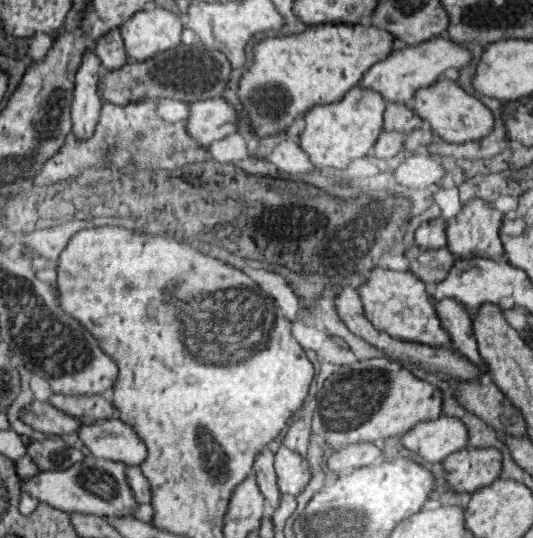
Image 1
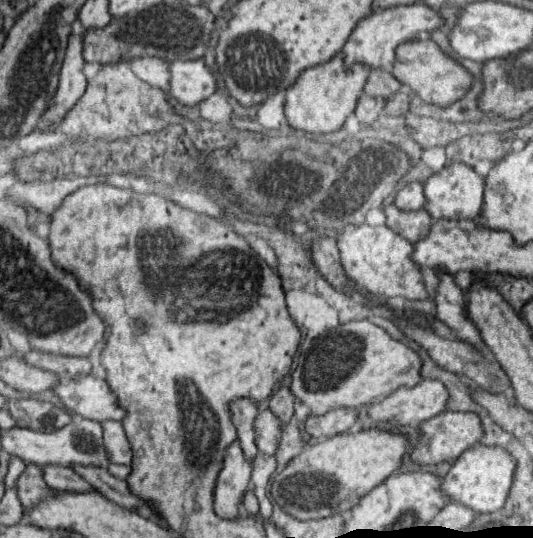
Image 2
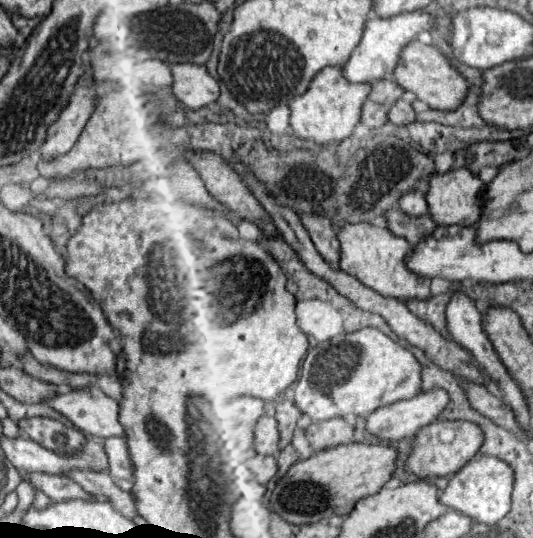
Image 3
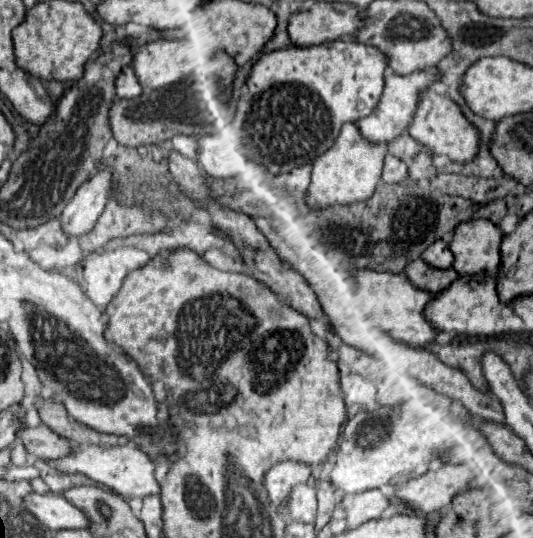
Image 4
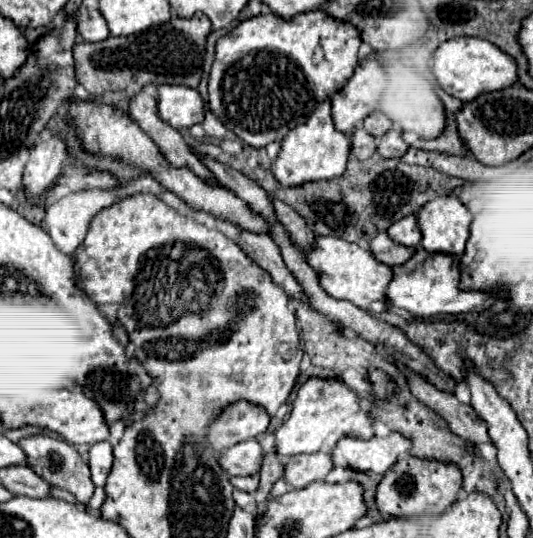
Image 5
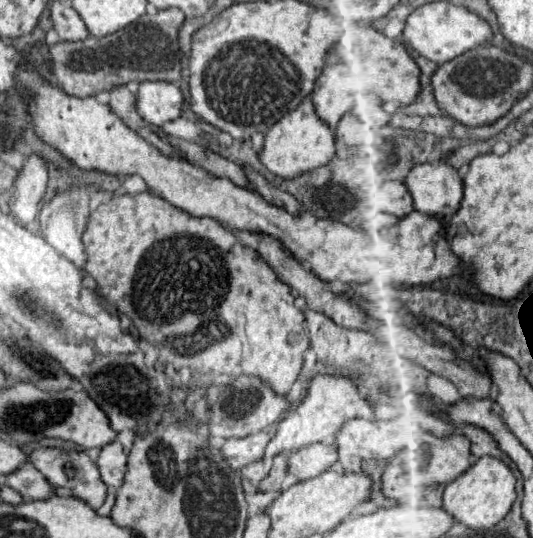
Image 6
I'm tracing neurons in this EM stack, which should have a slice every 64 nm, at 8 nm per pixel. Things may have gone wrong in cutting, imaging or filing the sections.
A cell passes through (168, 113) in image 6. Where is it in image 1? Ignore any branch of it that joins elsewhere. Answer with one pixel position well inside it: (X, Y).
(209, 120)

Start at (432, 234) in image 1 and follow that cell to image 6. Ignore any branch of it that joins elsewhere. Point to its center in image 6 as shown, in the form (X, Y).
(393, 199)

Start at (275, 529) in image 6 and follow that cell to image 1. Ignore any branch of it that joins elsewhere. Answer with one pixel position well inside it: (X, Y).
(351, 519)

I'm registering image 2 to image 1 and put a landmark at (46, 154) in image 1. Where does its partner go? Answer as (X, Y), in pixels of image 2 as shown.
(33, 112)

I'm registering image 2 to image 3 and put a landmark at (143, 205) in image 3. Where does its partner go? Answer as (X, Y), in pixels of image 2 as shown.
(129, 191)

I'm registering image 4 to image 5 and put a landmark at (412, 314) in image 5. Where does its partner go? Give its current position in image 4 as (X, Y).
(445, 338)

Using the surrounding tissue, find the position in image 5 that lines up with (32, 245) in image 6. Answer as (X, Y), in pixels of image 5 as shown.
(35, 239)

